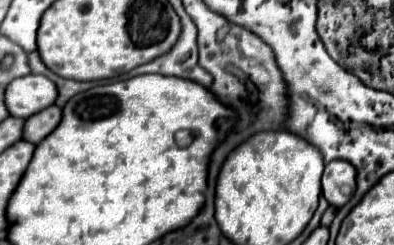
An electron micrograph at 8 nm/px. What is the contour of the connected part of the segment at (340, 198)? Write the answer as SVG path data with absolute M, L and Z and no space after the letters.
M333 160L325 166L323 196L331 206L341 208L351 200L355 192L355 174L355 168L345 160Z

